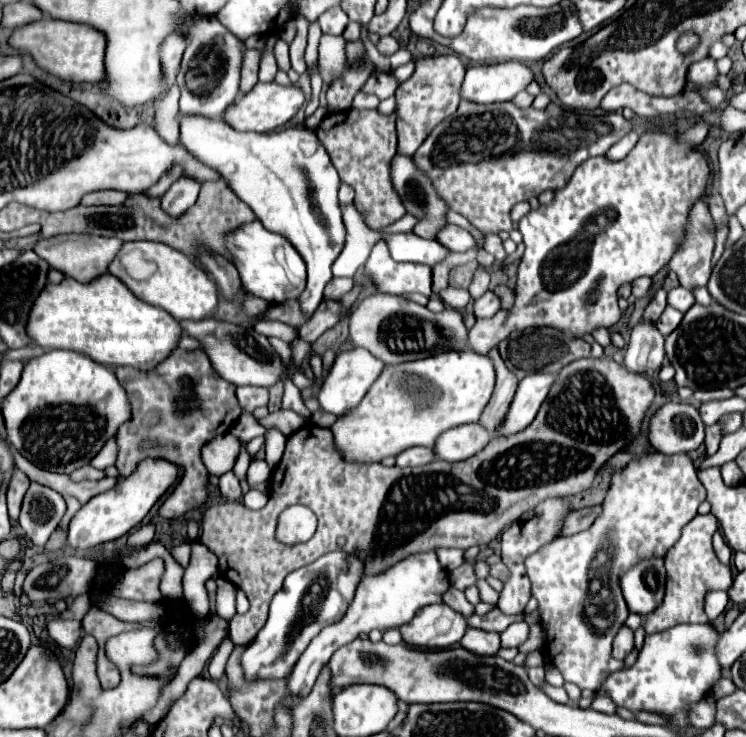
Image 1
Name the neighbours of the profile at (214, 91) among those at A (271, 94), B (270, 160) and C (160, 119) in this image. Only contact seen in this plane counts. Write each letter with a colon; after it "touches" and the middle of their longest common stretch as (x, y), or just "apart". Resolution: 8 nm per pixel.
A: touches (227, 107)
B: touches (201, 115)
C: touches (179, 104)

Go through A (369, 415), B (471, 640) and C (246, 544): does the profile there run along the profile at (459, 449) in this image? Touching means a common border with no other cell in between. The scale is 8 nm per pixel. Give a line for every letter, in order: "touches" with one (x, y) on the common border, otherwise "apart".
A: touches (453, 427)
B: apart
C: touches (468, 457)

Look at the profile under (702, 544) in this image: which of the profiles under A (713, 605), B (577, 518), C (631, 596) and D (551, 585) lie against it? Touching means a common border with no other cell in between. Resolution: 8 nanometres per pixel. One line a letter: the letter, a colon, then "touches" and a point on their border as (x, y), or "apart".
A: touches (704, 600)
B: apart
C: touches (664, 590)
D: touches (680, 535)

